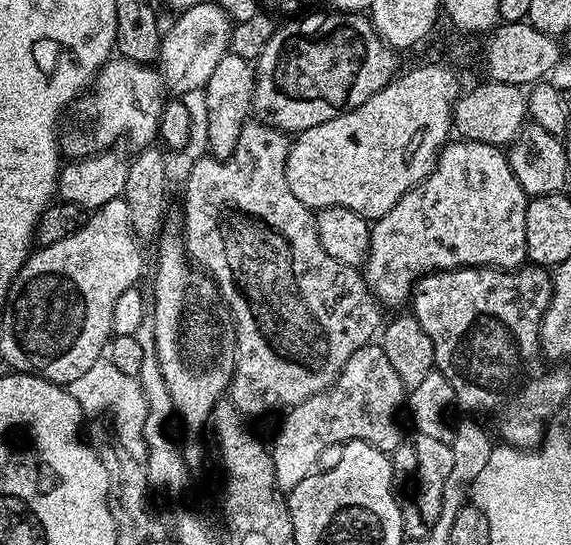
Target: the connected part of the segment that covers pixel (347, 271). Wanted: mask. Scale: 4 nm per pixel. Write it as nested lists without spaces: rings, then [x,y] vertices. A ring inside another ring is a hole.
[[[257,119],[247,120],[246,126],[240,131],[240,139],[236,139],[236,151],[232,151],[232,155],[225,159],[209,155],[199,158],[192,167],[191,174],[188,175],[184,186],[186,199],[182,203],[182,219],[186,223],[186,233],[184,232],[186,252],[189,260],[195,266],[205,270],[212,278],[216,286],[217,296],[224,302],[225,308],[232,318],[232,332],[236,342],[236,352],[234,354],[234,378],[230,381],[228,400],[243,415],[270,413],[273,409],[289,411],[294,406],[309,401],[317,393],[326,392],[337,380],[338,374],[342,372],[343,367],[348,363],[348,359],[352,359],[352,355],[356,351],[367,348],[373,342],[370,340],[373,337],[375,340],[376,334],[384,325],[383,306],[366,286],[365,276],[355,266],[336,263],[336,259],[332,259],[332,255],[328,255],[328,251],[324,251],[318,234],[315,210],[308,208],[304,203],[300,203],[300,199],[296,199],[296,195],[292,195],[292,187],[288,187],[288,179],[286,178],[290,143],[291,138],[283,133],[281,129],[266,125]]]

